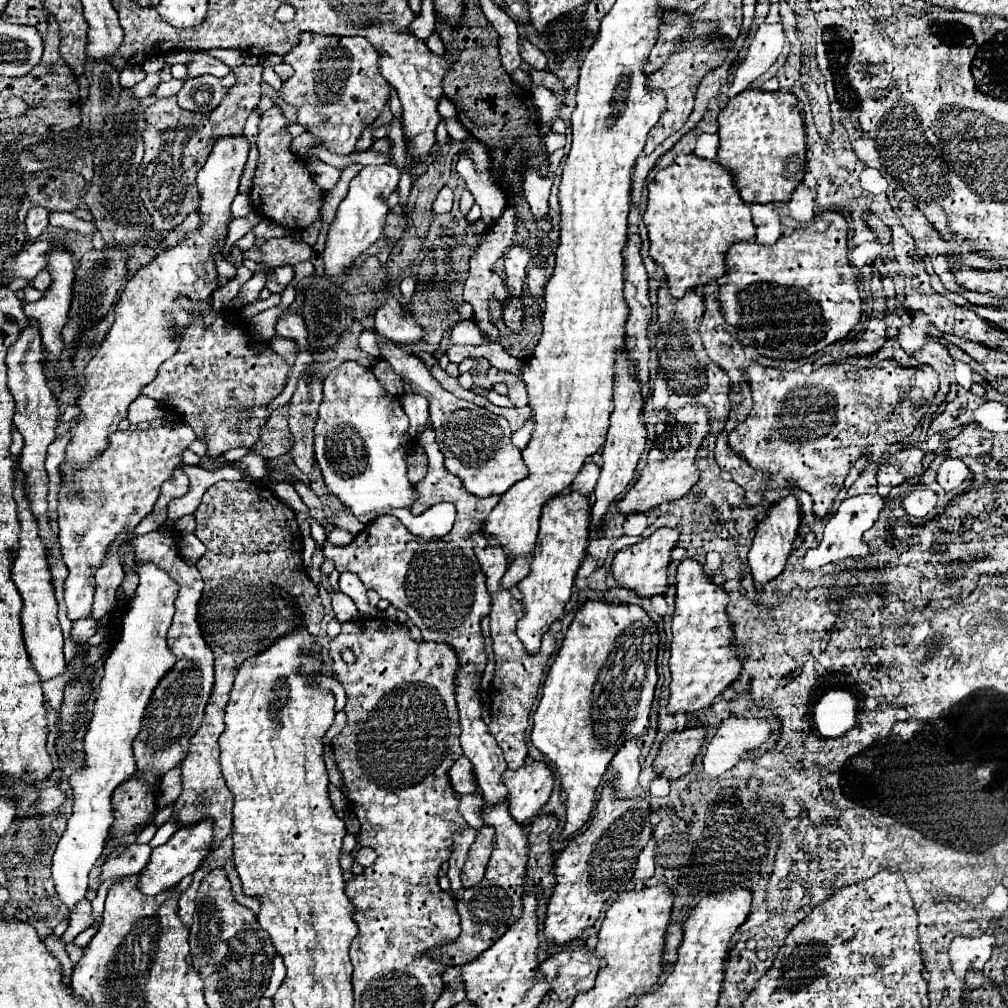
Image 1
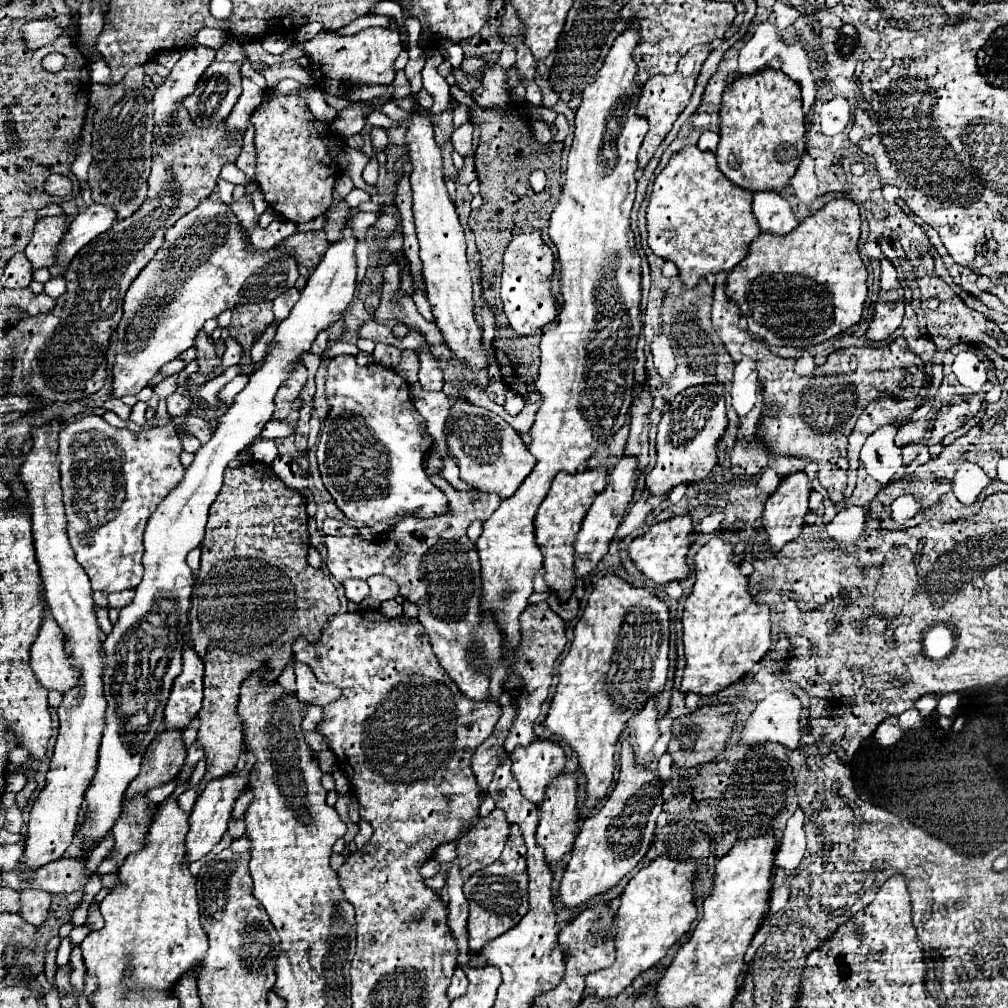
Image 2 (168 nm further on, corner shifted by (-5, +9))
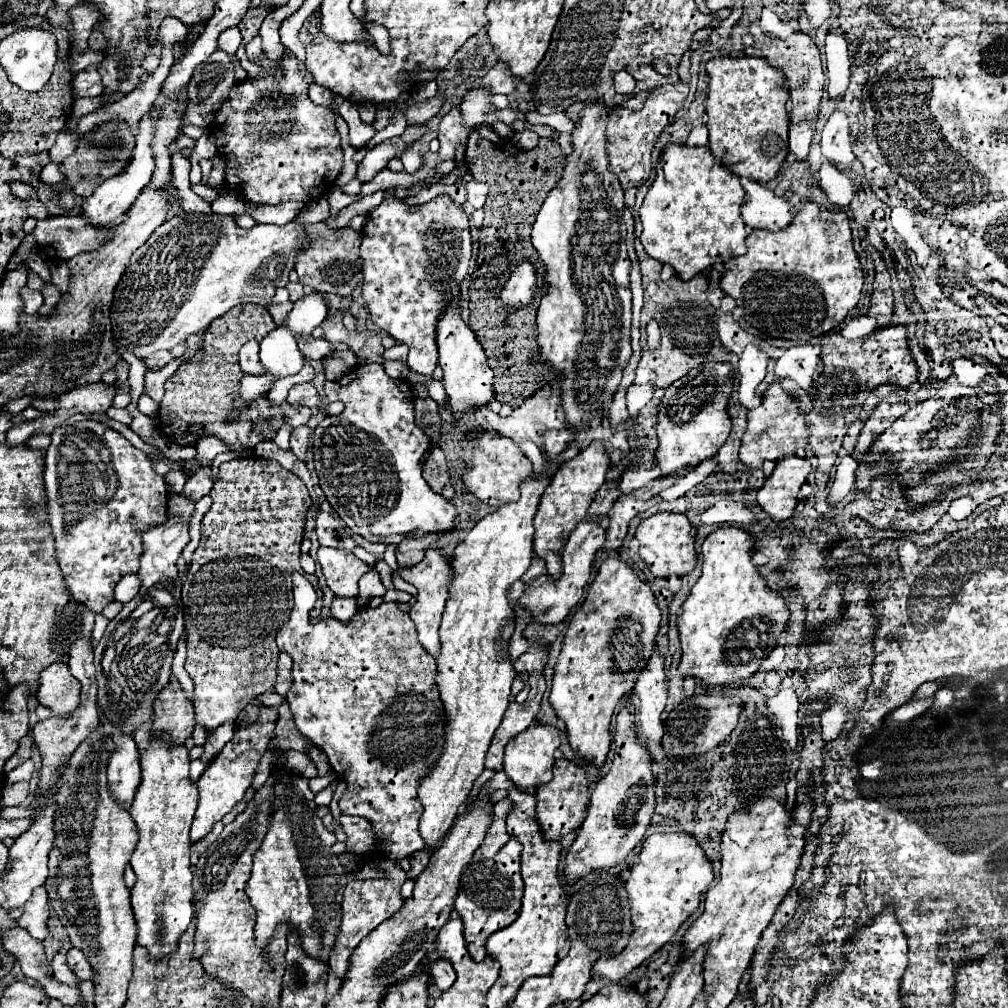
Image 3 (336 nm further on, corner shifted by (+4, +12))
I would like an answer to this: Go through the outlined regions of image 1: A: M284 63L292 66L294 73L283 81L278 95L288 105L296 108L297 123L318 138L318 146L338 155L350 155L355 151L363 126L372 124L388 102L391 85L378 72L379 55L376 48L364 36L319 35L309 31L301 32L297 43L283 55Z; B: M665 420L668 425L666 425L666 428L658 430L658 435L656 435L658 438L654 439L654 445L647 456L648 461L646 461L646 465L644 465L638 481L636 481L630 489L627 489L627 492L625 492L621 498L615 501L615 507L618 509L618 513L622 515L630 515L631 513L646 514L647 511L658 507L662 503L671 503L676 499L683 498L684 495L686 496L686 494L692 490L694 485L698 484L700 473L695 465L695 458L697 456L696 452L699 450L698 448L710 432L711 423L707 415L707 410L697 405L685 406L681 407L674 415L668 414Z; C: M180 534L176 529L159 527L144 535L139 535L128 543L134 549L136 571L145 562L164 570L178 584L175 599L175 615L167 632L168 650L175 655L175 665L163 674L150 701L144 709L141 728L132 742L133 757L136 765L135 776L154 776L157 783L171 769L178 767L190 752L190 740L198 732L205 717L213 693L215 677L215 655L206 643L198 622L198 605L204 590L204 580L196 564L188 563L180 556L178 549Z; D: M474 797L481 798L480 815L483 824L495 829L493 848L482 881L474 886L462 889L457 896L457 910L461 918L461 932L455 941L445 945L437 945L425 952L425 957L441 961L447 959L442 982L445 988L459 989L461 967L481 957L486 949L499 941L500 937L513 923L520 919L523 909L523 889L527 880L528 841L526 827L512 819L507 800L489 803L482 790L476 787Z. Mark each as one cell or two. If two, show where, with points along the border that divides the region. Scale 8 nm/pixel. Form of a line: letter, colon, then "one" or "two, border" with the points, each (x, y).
A: one
B: one
C: one
D: one

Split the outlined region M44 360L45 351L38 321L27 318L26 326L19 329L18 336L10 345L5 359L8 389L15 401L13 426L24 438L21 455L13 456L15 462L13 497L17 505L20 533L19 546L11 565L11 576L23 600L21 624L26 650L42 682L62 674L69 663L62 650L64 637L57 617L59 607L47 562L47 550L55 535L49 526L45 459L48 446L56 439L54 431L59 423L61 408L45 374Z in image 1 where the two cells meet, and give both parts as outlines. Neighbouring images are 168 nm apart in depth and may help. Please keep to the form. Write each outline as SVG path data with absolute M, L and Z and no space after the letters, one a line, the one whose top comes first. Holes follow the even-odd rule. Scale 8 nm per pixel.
M27 318L26 326L19 329L18 336L10 345L6 354L8 389L15 401L13 426L20 431L24 444L20 456L20 469L27 478L27 497L30 497L32 513L36 516L40 535L43 537L45 549L50 548L55 535L49 526L48 514L48 476L45 459L48 446L56 439L55 429L59 423L61 408L57 397L54 397L49 378L45 374L45 351L41 341L40 326L37 319Z
M13 456L13 461L15 462L13 497L17 505L20 533L19 546L11 565L11 576L23 600L21 624L26 650L32 666L43 682L62 674L69 659L65 658L62 650L64 637L57 617L59 607L54 596L55 588L47 562L47 549L40 535L36 516L32 513L30 497L27 497L27 478L20 469L20 456Z

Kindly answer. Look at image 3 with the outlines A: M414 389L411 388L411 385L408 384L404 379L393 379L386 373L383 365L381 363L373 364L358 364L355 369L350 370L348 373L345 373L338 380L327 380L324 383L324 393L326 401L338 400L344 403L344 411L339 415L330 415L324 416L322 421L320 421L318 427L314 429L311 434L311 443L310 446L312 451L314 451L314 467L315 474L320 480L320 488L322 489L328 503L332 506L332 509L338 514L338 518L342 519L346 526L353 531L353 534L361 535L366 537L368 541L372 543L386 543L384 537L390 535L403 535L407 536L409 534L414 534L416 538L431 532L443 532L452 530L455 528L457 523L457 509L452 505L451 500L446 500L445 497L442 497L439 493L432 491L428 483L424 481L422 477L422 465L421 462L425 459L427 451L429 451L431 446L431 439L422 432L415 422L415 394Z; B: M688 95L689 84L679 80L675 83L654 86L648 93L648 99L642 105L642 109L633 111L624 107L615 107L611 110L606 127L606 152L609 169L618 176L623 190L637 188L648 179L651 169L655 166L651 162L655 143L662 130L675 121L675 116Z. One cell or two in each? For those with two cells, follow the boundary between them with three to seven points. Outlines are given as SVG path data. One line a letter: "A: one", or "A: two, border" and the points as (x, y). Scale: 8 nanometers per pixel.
A: one
B: one

